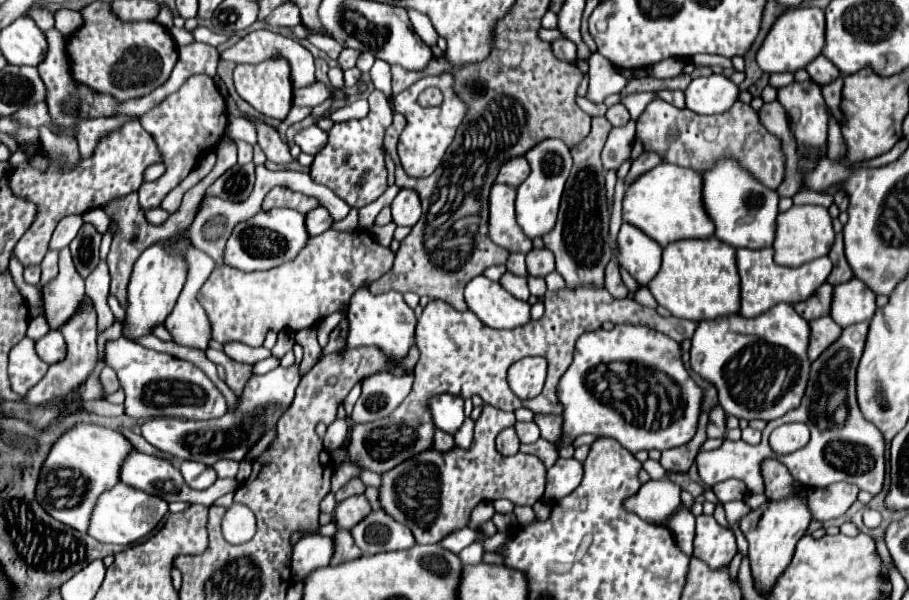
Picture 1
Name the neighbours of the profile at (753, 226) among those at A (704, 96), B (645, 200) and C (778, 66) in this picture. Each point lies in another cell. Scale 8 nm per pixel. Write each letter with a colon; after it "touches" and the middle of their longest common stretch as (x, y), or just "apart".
A: apart
B: touches (706, 208)
C: apart

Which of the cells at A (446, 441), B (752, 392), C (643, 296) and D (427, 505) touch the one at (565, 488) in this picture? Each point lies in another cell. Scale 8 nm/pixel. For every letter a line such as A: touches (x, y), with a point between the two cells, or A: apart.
A: apart
B: apart
C: apart
D: touches (545, 483)

